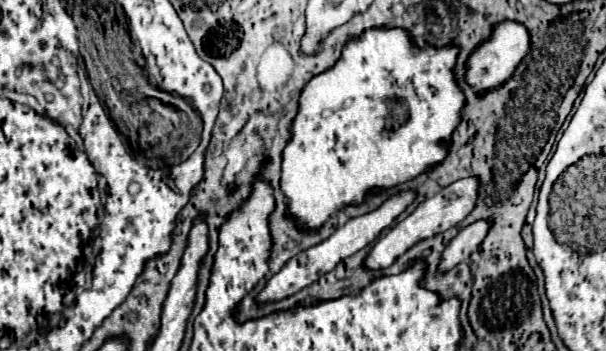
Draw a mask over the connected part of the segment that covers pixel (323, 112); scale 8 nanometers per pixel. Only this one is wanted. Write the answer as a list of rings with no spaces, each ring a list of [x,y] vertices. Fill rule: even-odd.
[[[368,28],[342,46],[342,54],[332,68],[312,76],[304,84],[298,98],[298,114],[290,128],[292,138],[282,152],[280,168],[280,192],[286,202],[286,214],[298,230],[320,230],[338,210],[364,204],[372,188],[390,190],[444,162],[448,142],[462,120],[466,104],[466,96],[454,76],[458,54],[460,46],[452,42],[440,48],[434,42],[418,44],[406,28]],[[388,94],[400,94],[408,102],[412,118],[392,138],[380,138],[380,130],[384,130],[384,98]]]

